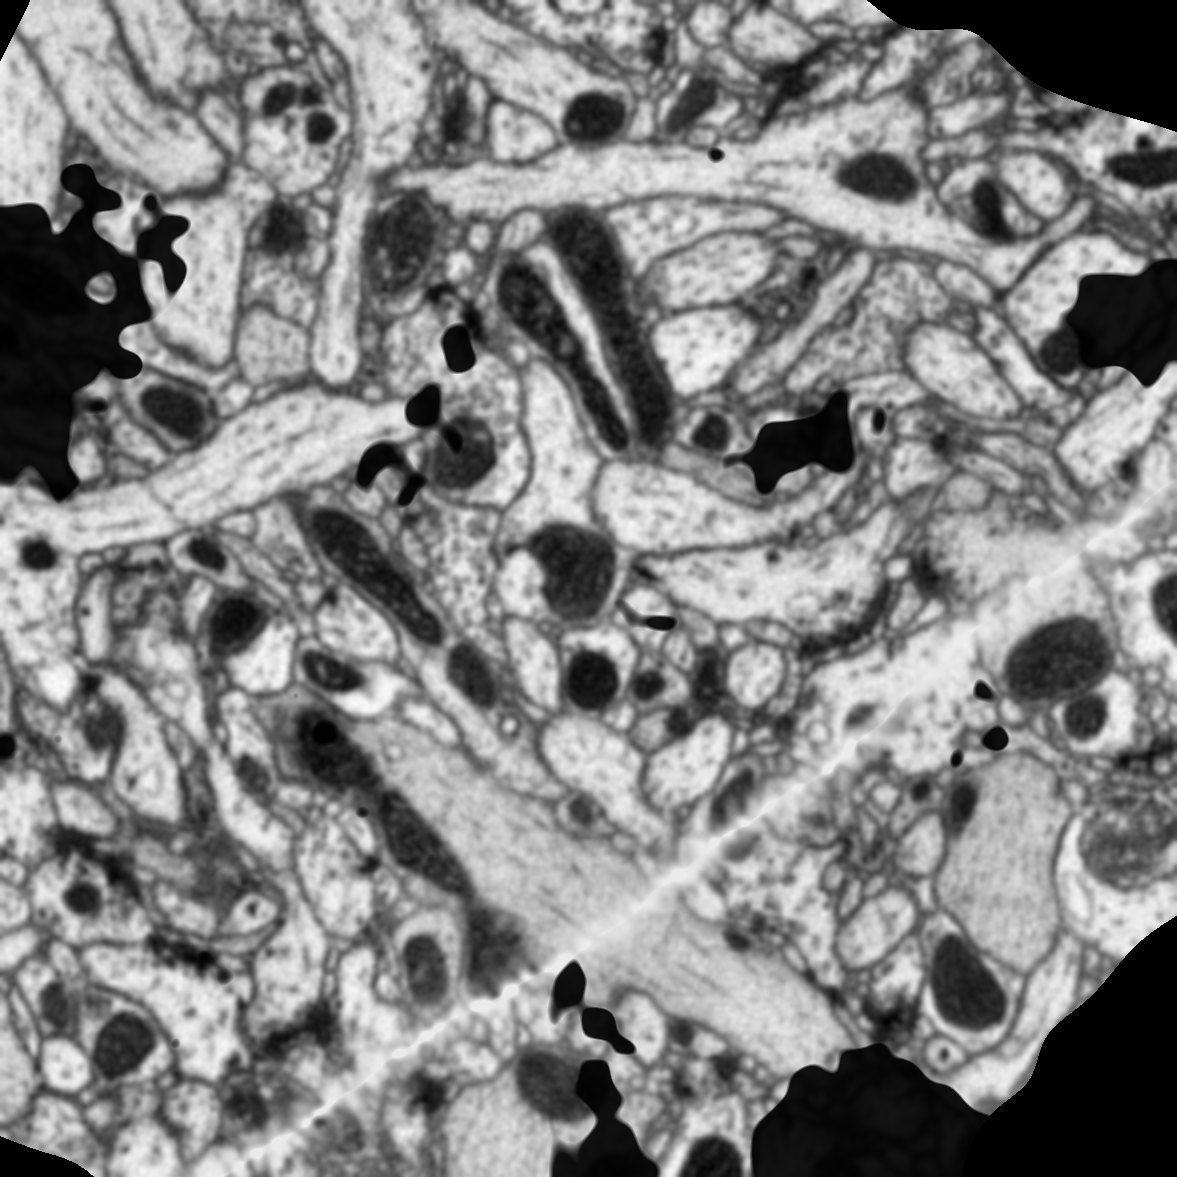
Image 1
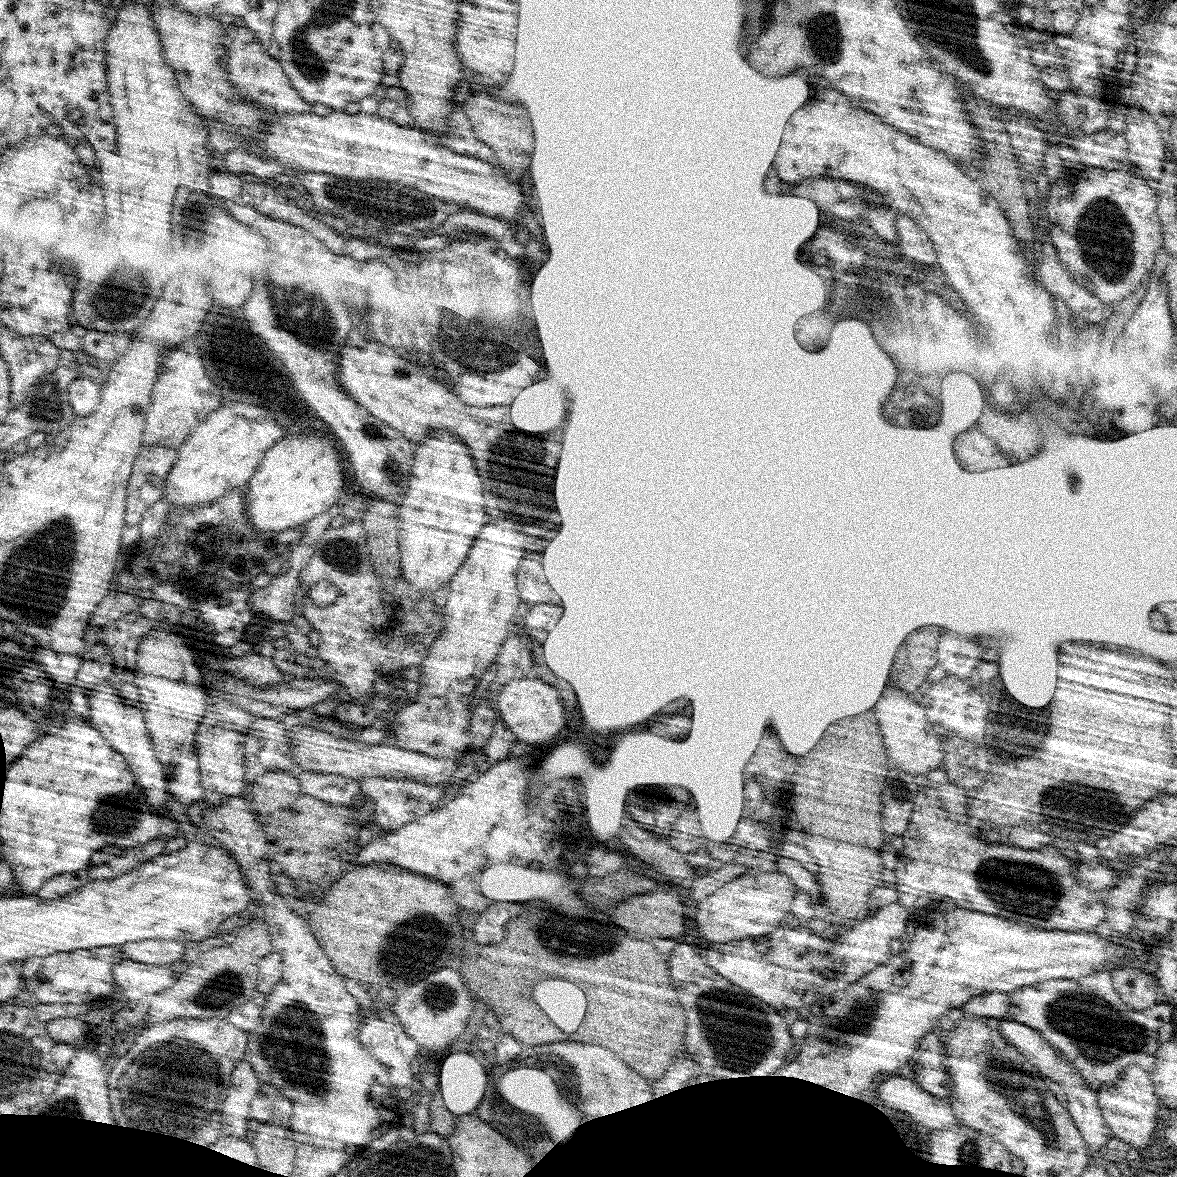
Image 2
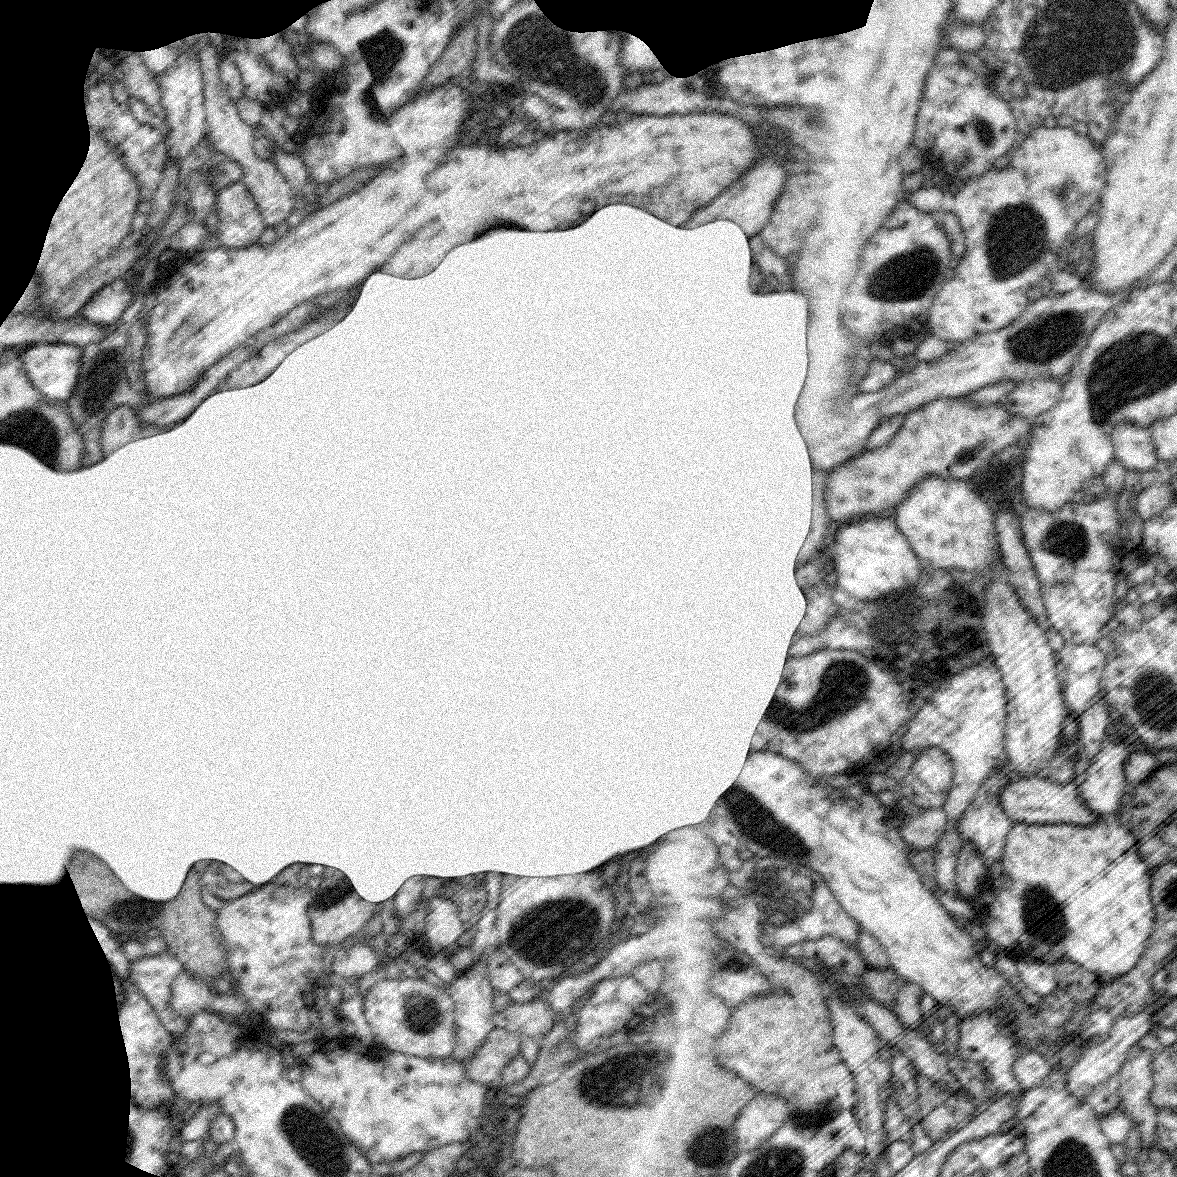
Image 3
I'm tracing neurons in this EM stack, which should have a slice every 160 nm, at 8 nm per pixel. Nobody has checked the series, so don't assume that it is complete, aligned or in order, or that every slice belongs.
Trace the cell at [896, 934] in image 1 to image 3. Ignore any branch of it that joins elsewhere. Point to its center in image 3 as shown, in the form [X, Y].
[414, 1018]

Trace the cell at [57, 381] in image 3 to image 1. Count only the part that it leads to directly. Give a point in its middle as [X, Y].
[66, 1069]

